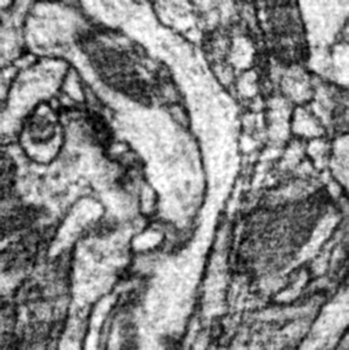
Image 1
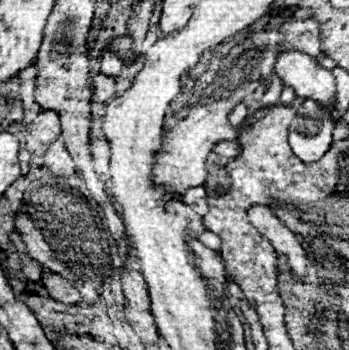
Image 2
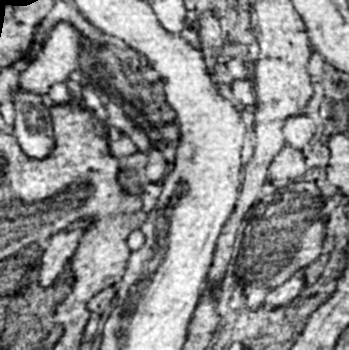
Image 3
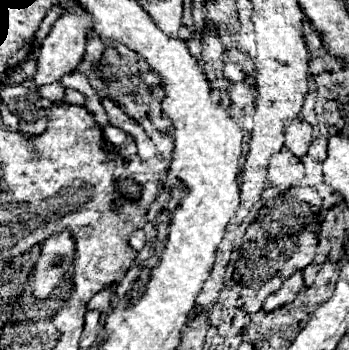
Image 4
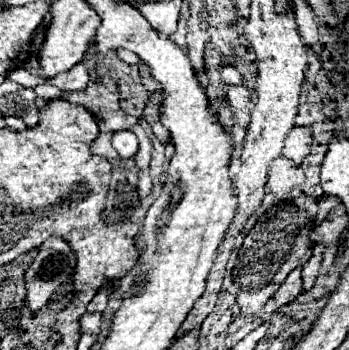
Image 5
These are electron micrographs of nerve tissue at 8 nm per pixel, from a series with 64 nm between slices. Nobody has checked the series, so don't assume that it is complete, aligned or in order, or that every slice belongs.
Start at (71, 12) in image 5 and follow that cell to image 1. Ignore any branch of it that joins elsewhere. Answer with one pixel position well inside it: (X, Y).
(36, 85)

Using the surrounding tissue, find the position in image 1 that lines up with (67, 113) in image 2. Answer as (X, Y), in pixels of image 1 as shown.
(281, 113)

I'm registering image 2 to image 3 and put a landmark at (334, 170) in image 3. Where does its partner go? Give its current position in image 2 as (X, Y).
(14, 170)

